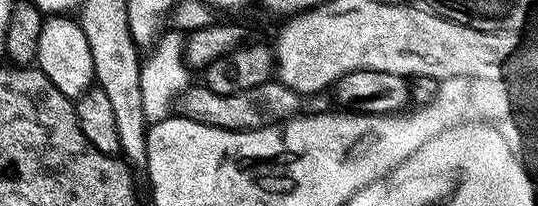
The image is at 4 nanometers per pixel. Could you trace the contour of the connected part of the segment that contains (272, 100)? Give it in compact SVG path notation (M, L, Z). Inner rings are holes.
M279 81L255 85L255 89L247 89L243 93L215 93L204 85L190 85L177 96L175 111L178 116L201 122L203 125L223 130L251 131L292 119L302 110L301 103L302 96Z

